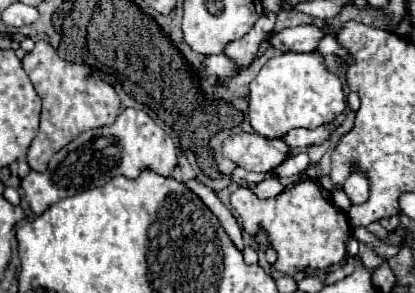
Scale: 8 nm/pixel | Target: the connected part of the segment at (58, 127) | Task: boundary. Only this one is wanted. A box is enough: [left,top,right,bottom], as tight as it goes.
[23,40,121,172]

